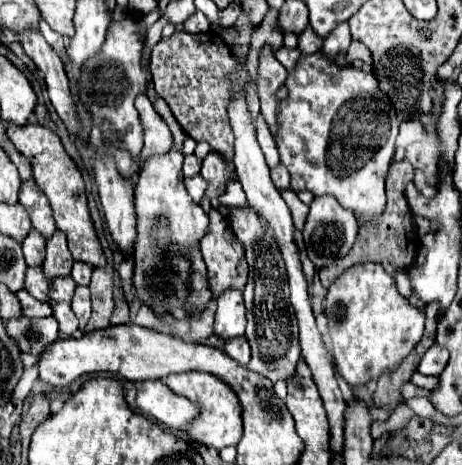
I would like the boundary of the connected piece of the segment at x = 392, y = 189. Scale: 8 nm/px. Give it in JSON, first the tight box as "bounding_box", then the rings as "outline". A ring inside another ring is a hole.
{"bounding_box":[320,160,418,286],"outline":[[[400,160],[400,162],[392,162],[390,170],[388,170],[388,178],[386,178],[386,208],[382,212],[382,216],[372,218],[370,222],[366,220],[360,226],[358,238],[354,242],[354,246],[350,248],[350,252],[336,260],[334,264],[322,268],[320,274],[320,282],[322,286],[330,286],[334,282],[334,278],[338,278],[338,274],[342,274],[346,268],[350,268],[352,264],[362,264],[362,262],[380,262],[384,266],[384,270],[394,276],[396,270],[400,268],[408,268],[414,262],[414,254],[418,252],[418,234],[414,228],[414,218],[408,206],[408,200],[404,196],[404,188],[408,182],[414,180],[414,168],[408,160]]]}

